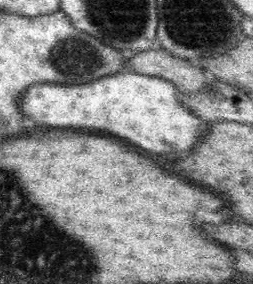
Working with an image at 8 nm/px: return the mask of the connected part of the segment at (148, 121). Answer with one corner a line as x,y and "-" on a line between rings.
121,70
79,86
33,84
21,98
21,112
39,126
97,128
155,154
187,152
195,146
195,134
205,122
183,107
180,96
175,85
163,78

